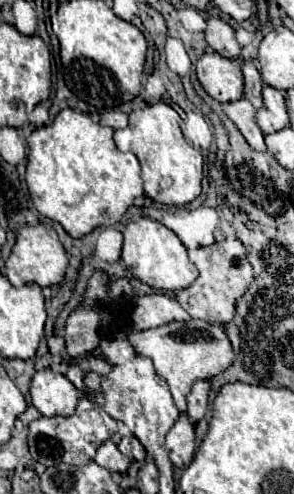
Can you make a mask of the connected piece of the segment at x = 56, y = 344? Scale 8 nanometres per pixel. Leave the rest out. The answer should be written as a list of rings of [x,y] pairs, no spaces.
[[[51,336],[51,338],[47,340],[47,344],[49,344],[49,352],[63,356],[67,362],[73,362],[73,360],[69,360],[69,356],[65,356],[65,342],[63,342],[61,336]]]

